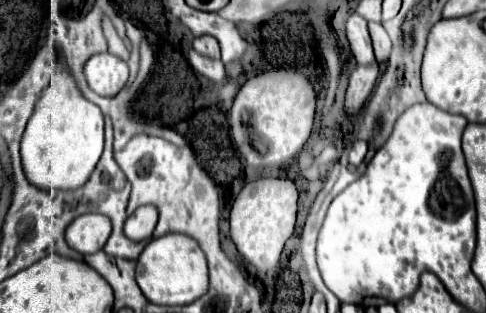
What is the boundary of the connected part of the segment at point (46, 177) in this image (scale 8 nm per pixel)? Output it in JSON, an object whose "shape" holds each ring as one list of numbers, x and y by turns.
{"shape":[[56,63,52,81,42,91,20,145,22,169,28,183,44,191,78,189,90,179,92,171,96,169,102,147,104,117,100,109,80,95,74,79,68,75,68,71,64,71,64,65]]}

